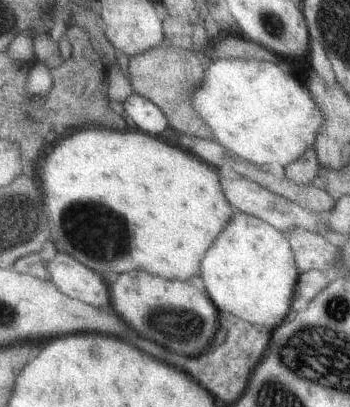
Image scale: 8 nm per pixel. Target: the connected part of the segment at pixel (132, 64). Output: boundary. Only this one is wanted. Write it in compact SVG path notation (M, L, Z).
M159 46L149 52L129 58L129 76L135 88L135 94L141 94L155 102L169 118L171 126L179 130L179 134L191 134L201 140L211 140L213 134L205 120L201 120L199 112L193 108L193 94L199 84L205 80L203 68L197 62L193 52L187 52L177 46Z

